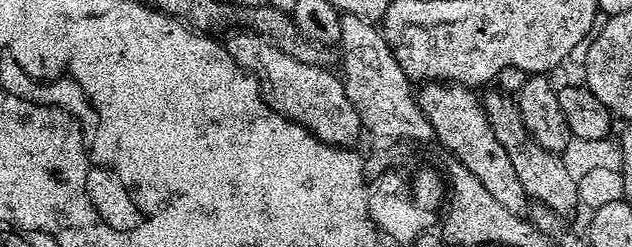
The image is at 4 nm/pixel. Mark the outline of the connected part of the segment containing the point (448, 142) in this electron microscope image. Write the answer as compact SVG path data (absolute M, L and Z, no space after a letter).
M424 83L417 88L416 98L424 117L428 117L428 125L432 125L434 139L442 142L449 154L455 155L504 209L512 209L512 213L522 215L528 207L528 196L524 185L520 185L520 177L516 177L516 168L508 153L504 153L504 145L496 141L496 133L492 133L490 119L482 107L482 100L471 88L461 83Z

